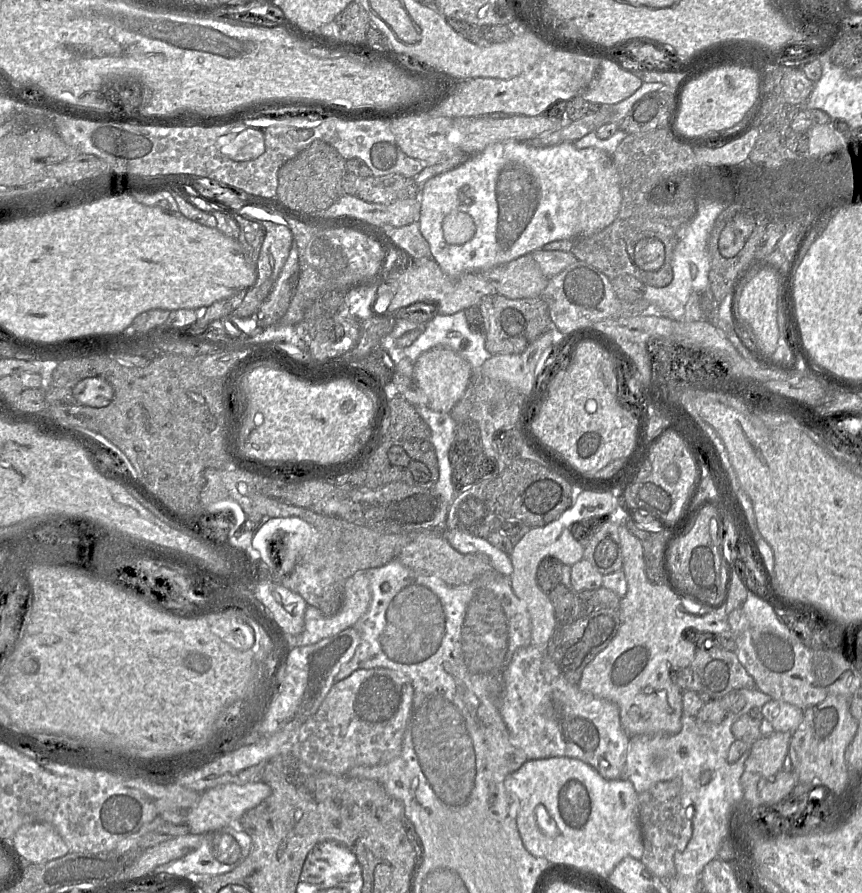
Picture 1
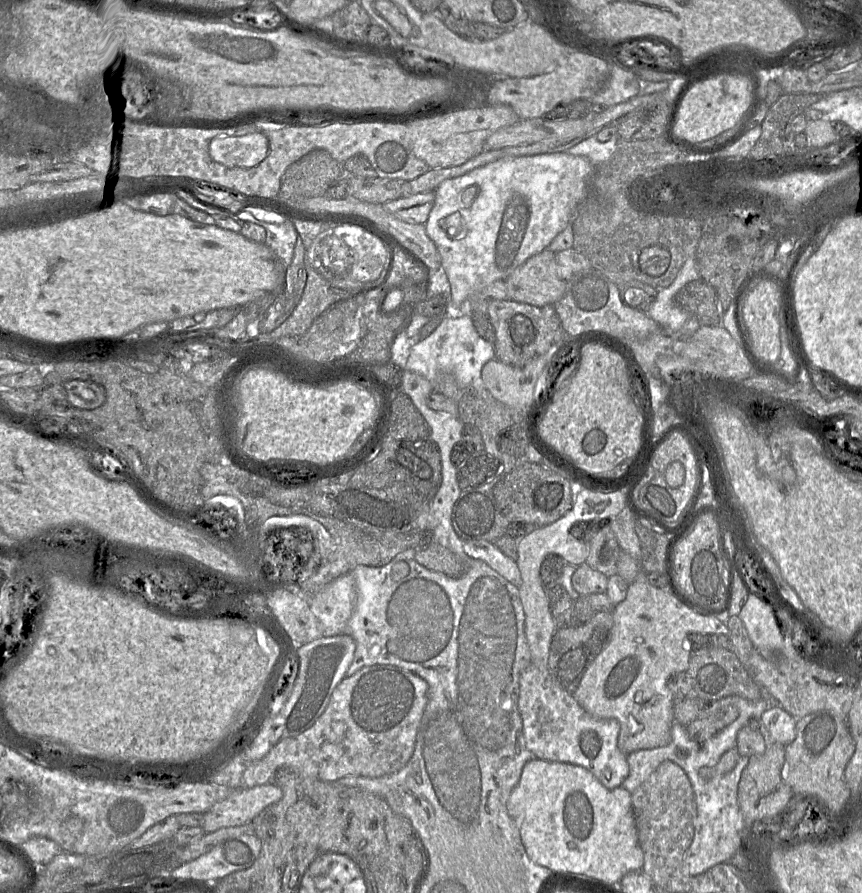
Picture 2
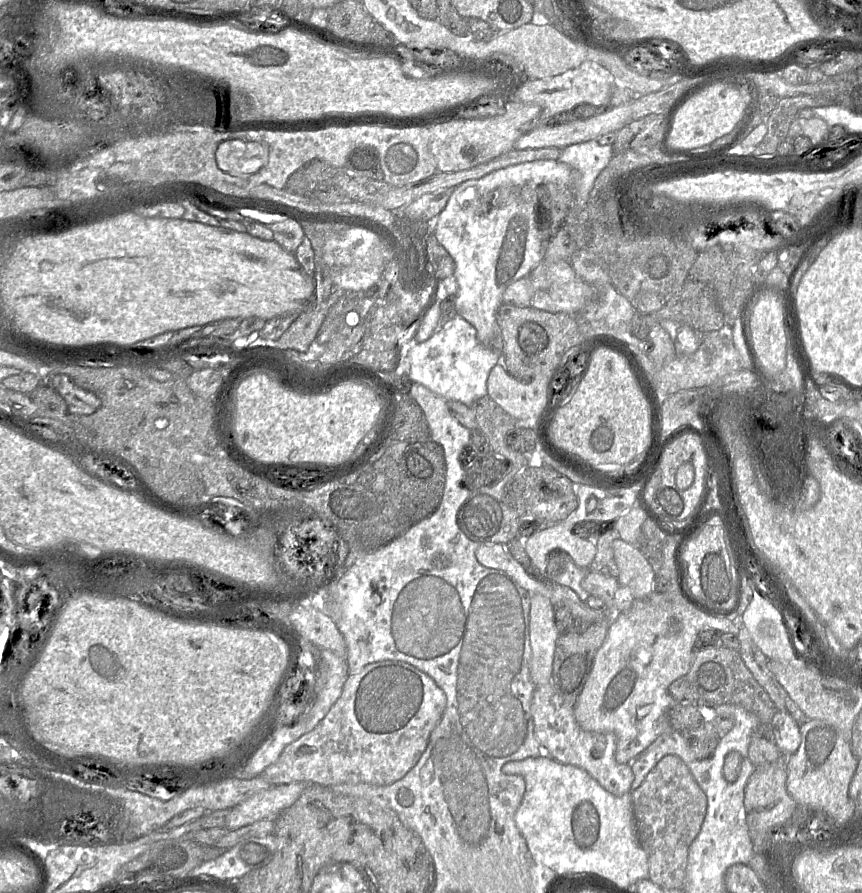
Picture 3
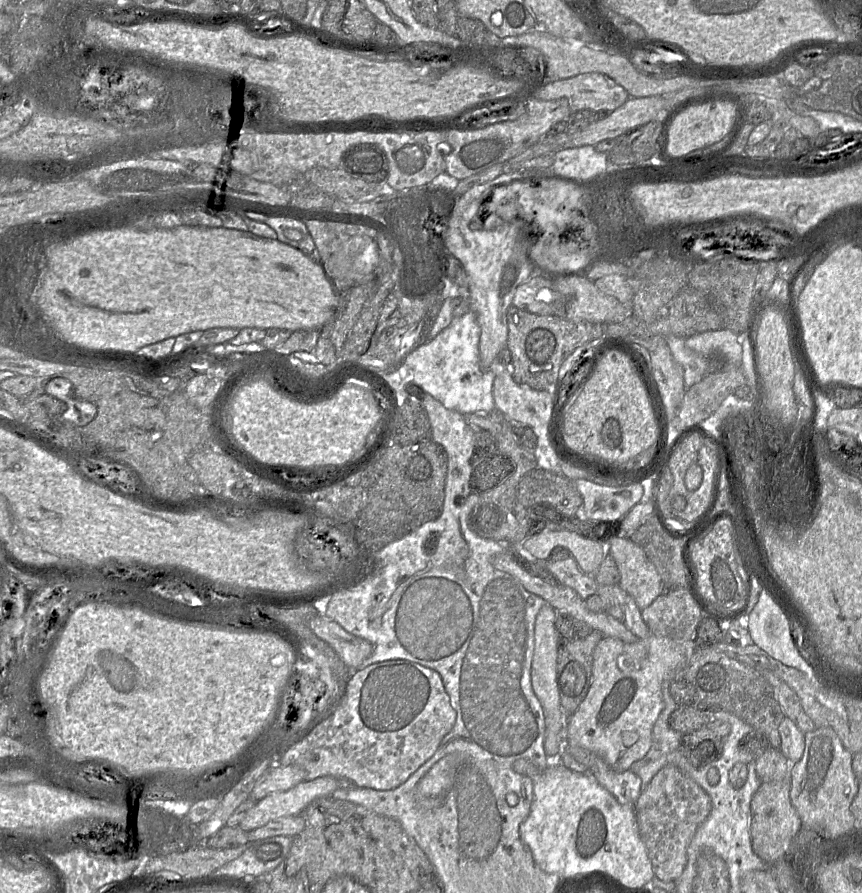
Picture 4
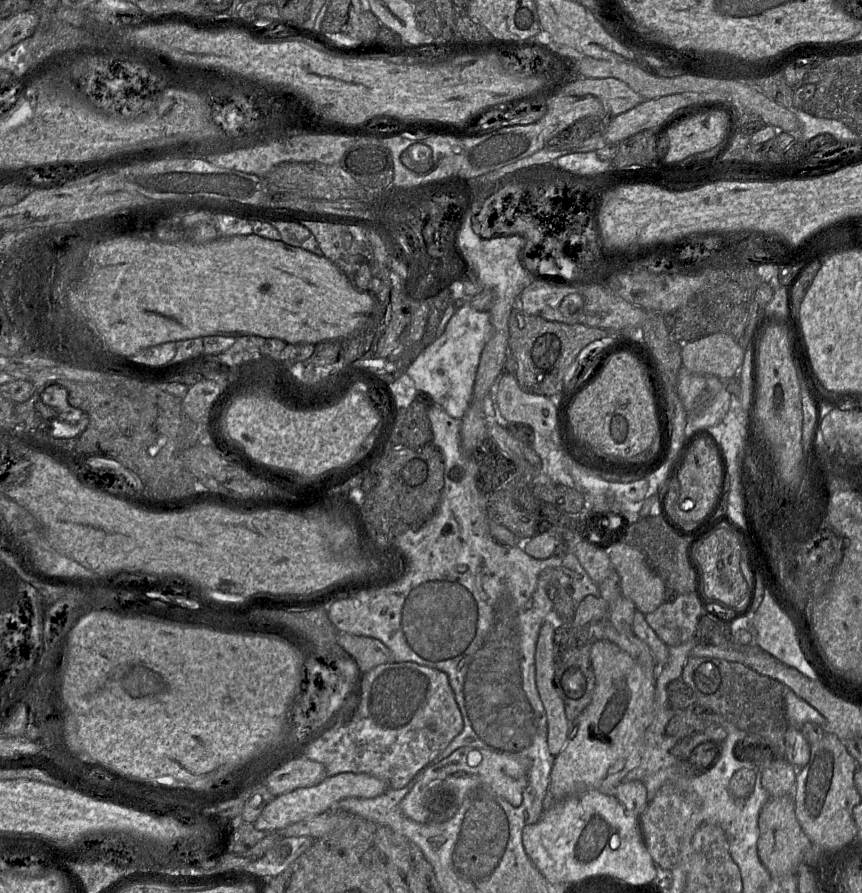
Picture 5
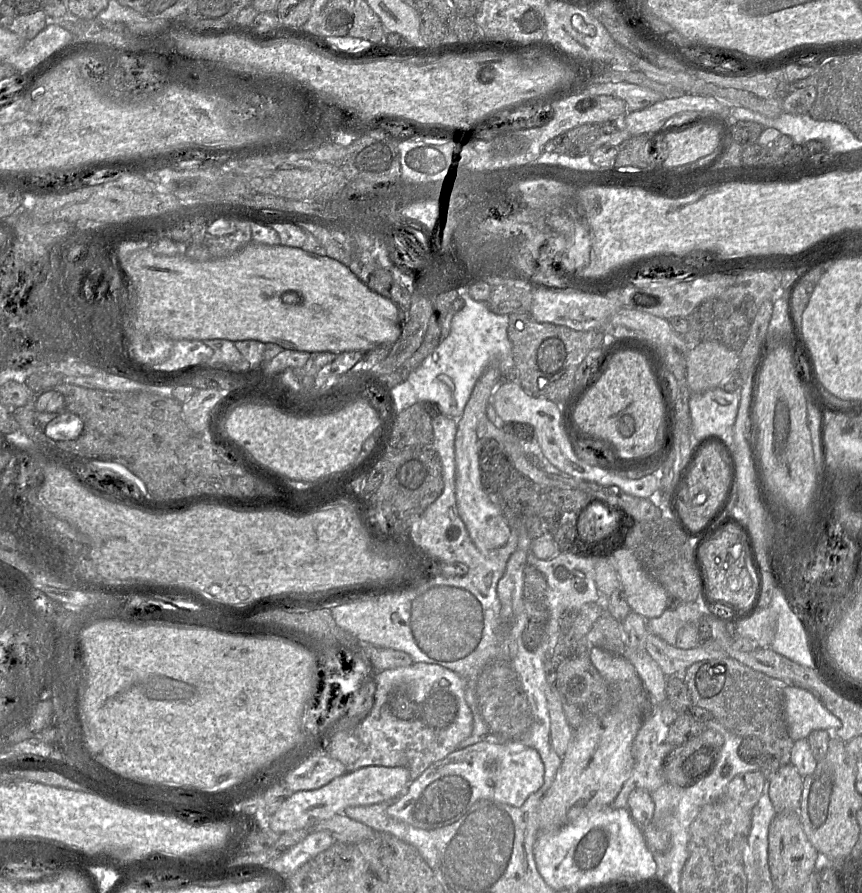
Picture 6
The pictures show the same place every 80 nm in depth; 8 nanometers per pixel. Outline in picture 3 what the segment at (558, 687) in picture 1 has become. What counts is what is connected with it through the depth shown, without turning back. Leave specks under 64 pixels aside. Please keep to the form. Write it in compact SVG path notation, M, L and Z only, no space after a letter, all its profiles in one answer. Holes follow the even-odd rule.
M536 686L531 702L531 713L534 723L534 734L540 747L552 759L571 764L585 770L590 774L605 790L615 796L631 794L633 771L629 764L618 763L615 759L616 736L612 733L597 733L583 730L577 723L574 715L574 705L569 704L552 686Z

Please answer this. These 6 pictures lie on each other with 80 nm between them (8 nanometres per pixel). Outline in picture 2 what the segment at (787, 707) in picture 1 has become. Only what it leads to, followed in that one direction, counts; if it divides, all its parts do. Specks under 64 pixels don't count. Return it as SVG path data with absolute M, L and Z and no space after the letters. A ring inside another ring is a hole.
M770 705L761 715L761 722L769 731L771 741L788 745L796 738L797 719L780 705Z

